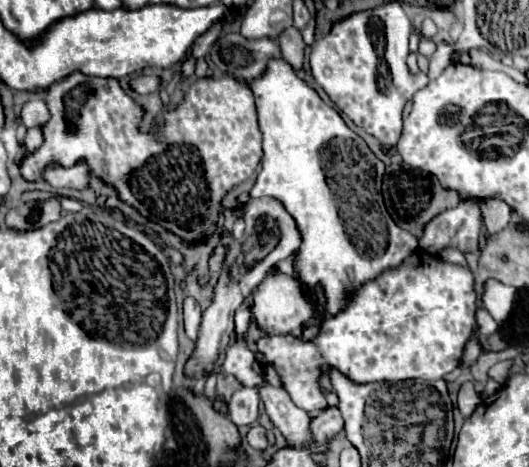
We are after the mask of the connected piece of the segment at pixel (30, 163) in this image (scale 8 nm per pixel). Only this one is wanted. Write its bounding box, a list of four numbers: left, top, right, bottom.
[22,71,262,247]

